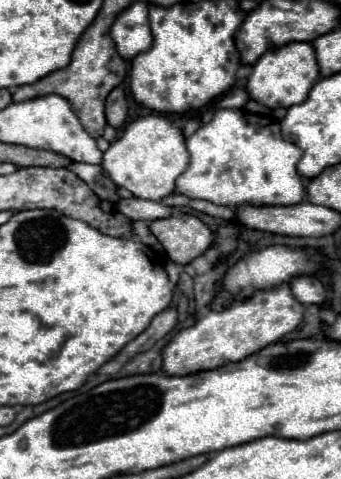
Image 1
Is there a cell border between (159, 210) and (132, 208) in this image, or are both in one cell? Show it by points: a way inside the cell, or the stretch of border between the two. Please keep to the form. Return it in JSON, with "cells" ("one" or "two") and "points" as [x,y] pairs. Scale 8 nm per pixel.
{"cells":"one","points":[[145,205]]}

